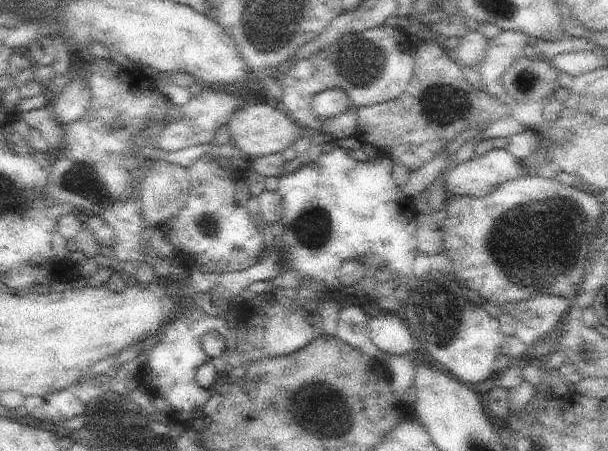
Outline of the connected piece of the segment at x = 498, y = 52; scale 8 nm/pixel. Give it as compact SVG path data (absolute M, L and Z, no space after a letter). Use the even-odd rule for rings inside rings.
M502 31L498 38L489 39L484 62L478 72L485 90L498 100L508 104L513 98L506 92L503 76L517 60L530 53L530 35L522 31Z

